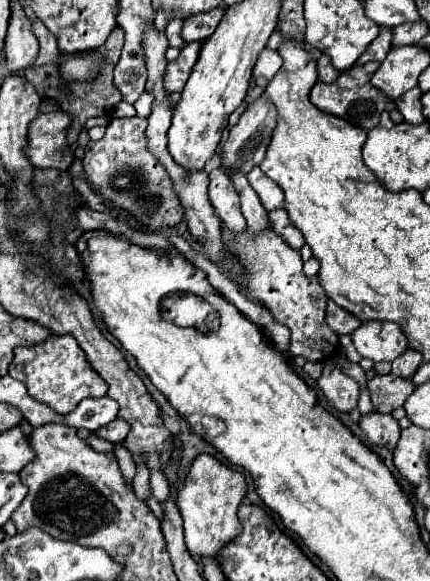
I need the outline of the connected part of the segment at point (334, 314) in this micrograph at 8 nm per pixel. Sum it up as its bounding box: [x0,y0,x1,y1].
[327,301,361,335]

